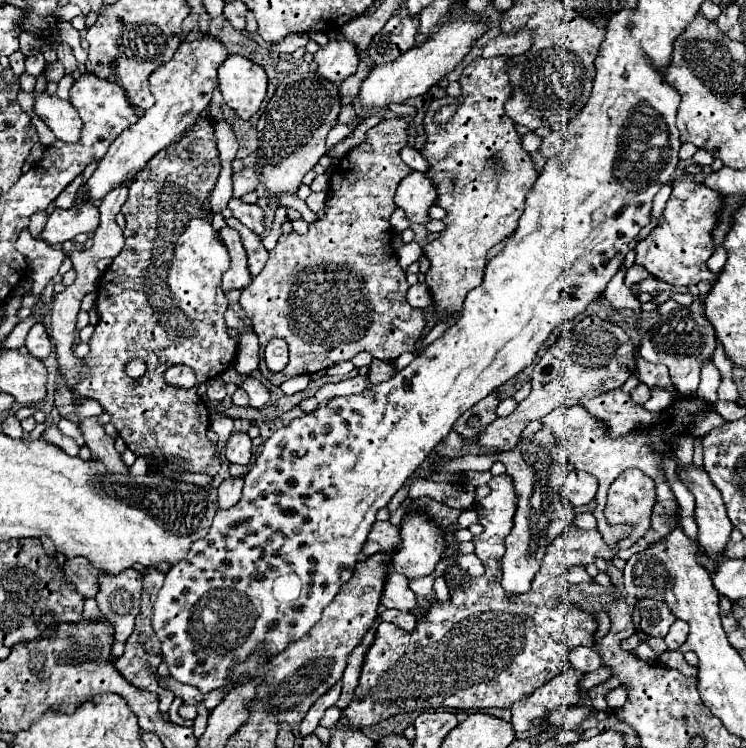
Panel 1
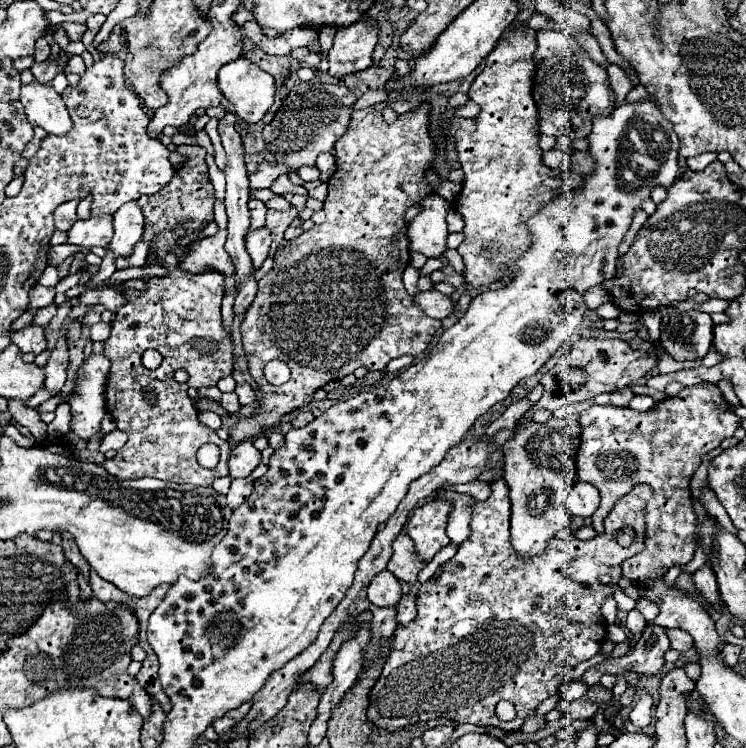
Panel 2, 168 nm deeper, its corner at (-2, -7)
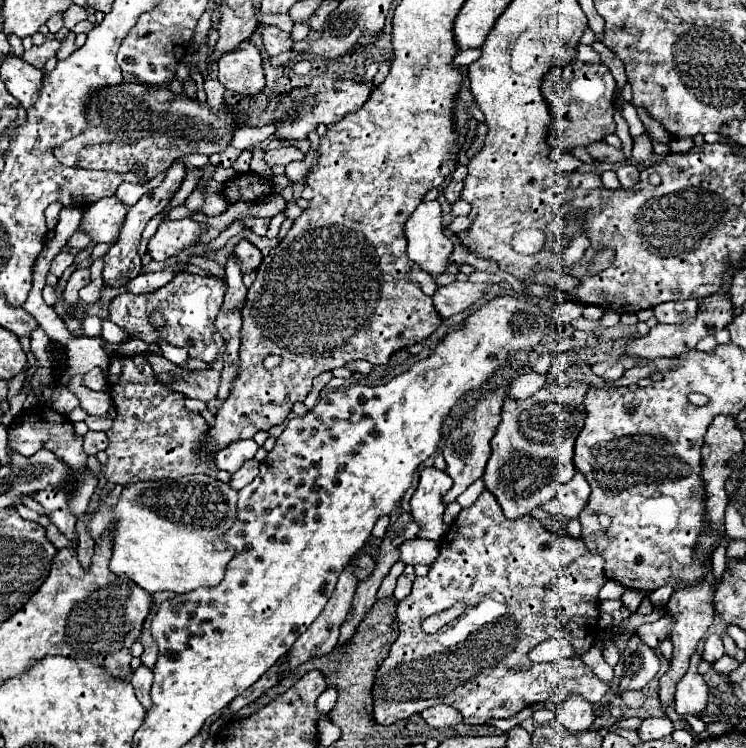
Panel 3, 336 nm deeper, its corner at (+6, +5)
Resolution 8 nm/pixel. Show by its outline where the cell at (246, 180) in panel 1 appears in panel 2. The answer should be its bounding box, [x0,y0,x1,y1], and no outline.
[250,164,288,188]

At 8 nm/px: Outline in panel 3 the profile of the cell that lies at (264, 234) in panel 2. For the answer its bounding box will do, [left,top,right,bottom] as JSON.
[234,238,262,272]

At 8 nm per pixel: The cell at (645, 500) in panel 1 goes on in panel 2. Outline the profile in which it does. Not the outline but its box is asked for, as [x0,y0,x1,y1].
[368,480,652,732]

